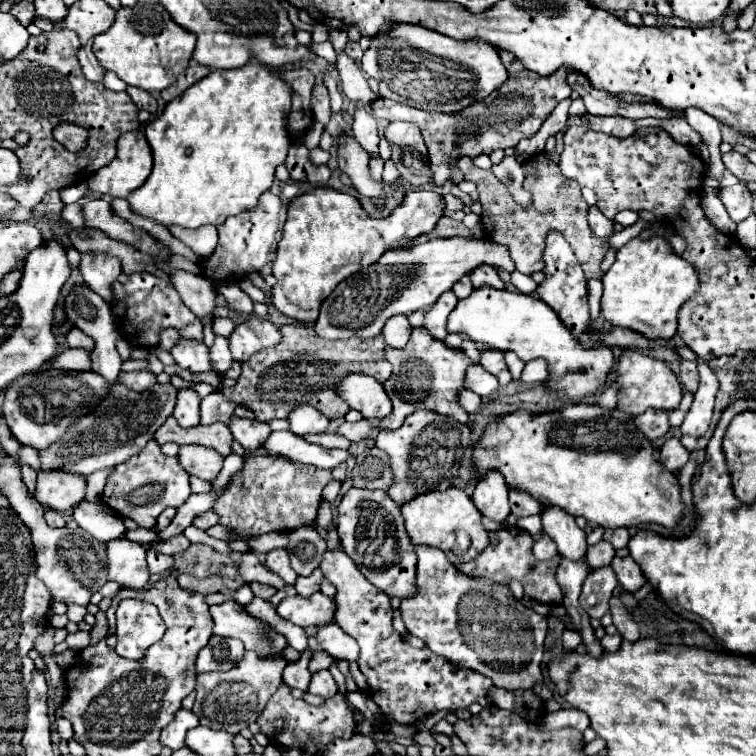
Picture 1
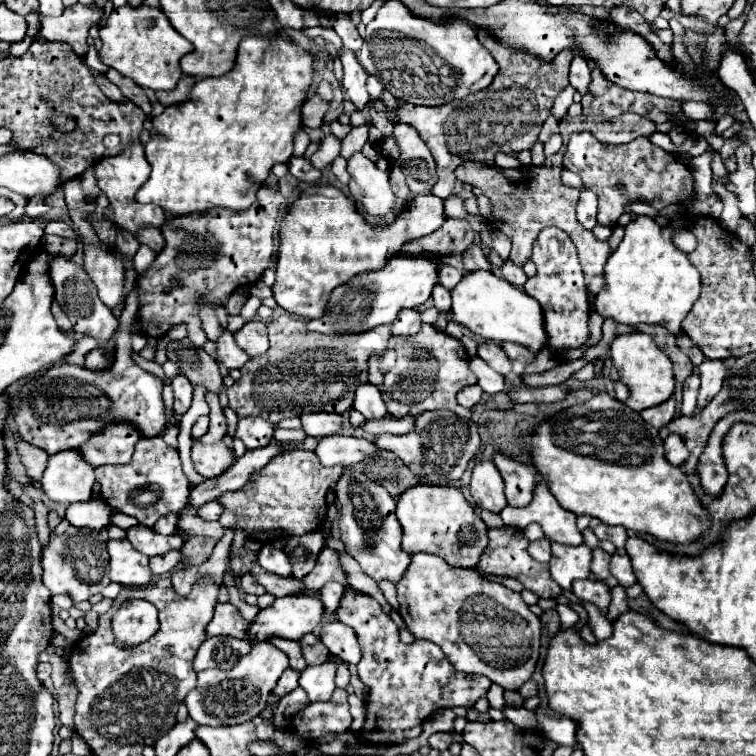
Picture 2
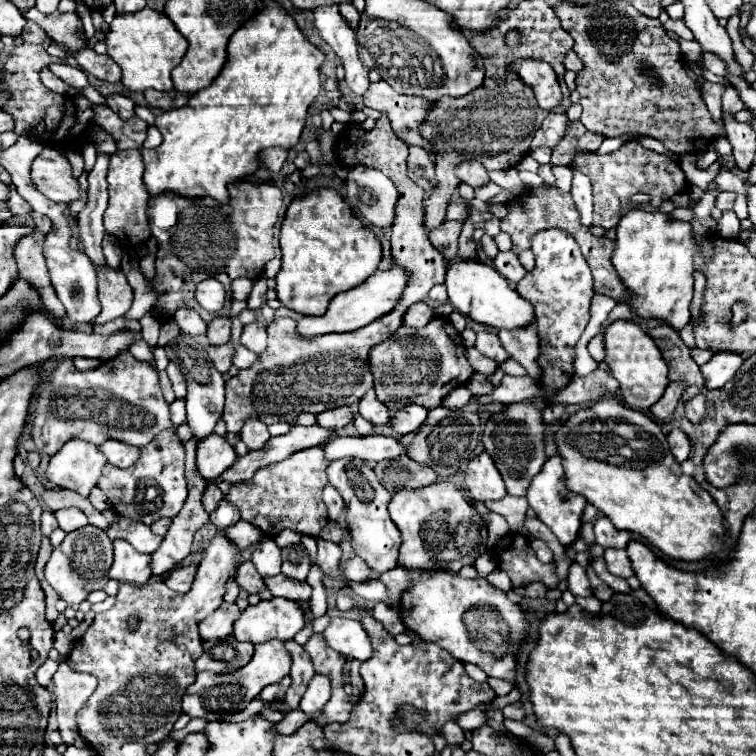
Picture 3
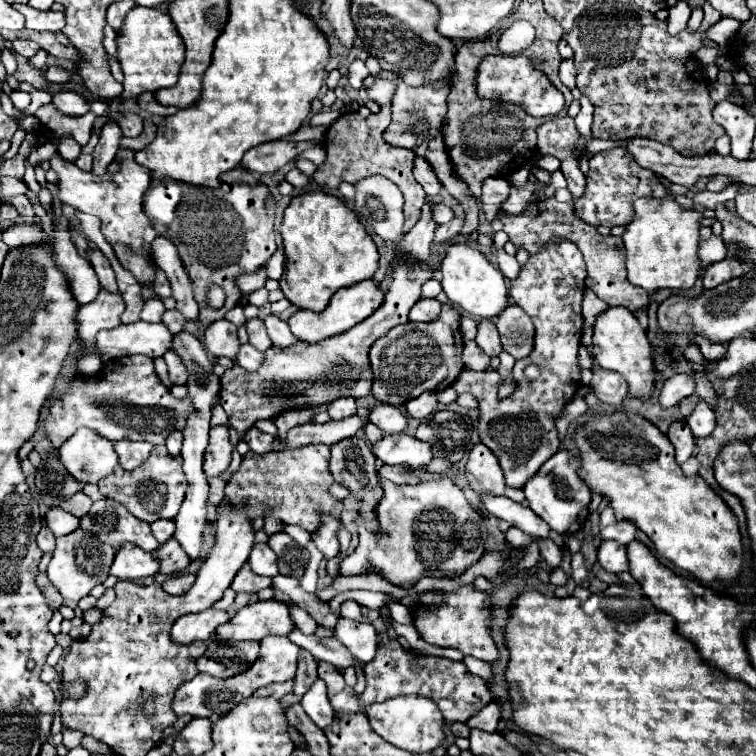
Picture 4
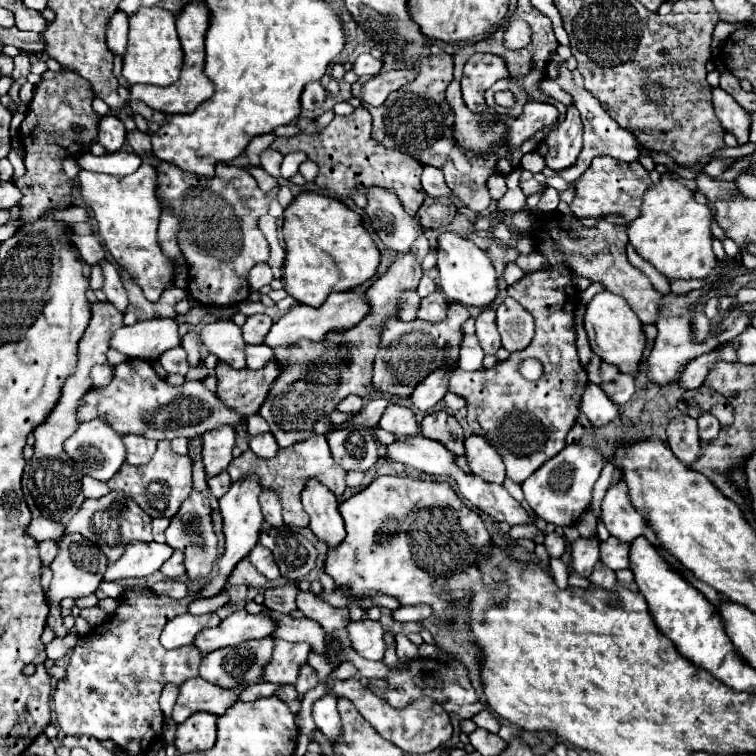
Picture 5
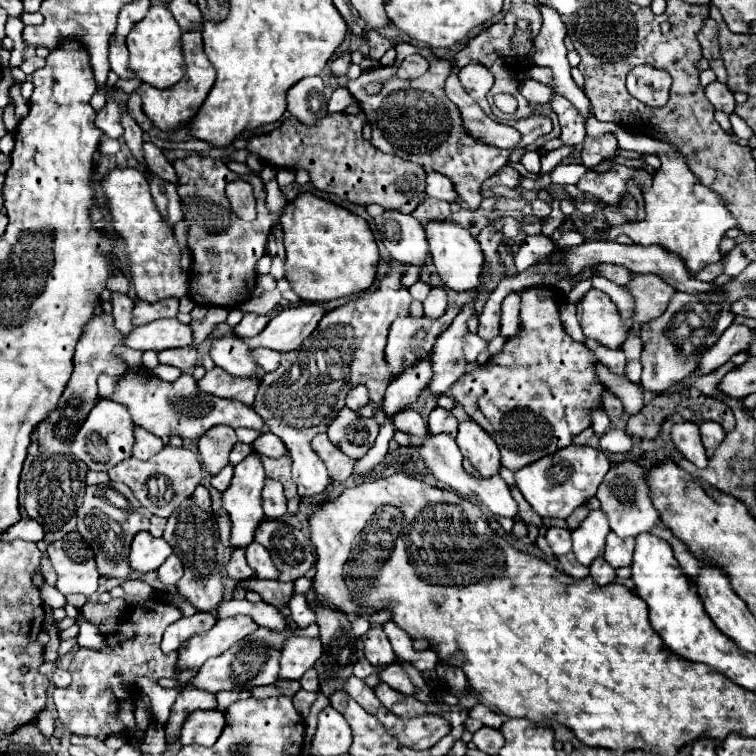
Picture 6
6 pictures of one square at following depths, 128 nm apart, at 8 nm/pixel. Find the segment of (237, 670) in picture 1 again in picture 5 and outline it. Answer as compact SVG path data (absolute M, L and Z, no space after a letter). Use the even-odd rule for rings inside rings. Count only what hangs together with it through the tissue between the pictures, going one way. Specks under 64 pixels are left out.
M274 638L272 660L268 660L268 668L264 668L264 682L278 684L294 684L300 672L300 666L306 662L310 654L310 646L304 642L284 642ZM196 678L196 680L188 680L188 690L180 692L178 702L176 702L176 714L174 720L176 722L184 722L186 718L190 718L194 712L210 712L216 716L222 716L242 694L242 688L220 688L216 684L208 684L204 678Z

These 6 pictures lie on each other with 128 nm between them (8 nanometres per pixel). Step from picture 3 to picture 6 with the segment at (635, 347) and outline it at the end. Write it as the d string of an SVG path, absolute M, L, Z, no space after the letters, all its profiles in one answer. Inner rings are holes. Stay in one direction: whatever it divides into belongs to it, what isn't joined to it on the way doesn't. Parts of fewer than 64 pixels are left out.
M590 290L578 304L578 318L586 338L596 340L608 348L622 348L628 332L632 328L630 320L622 320L616 304L608 294L600 290Z

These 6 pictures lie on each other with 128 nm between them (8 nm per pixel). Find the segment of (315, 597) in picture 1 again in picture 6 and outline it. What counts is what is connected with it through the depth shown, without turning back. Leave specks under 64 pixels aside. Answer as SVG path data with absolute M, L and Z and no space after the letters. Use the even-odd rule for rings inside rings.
M248 616L218 620L208 632L196 634L180 646L178 668L200 668L210 656L218 656L226 652L232 644L252 634L256 628L258 624Z

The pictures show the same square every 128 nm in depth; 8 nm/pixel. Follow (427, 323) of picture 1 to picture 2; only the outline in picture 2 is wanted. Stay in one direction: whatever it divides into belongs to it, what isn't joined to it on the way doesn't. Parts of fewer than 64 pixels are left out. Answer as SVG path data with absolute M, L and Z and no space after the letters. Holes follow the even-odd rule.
M436 286L434 288L434 292L432 292L432 300L434 300L434 306L442 312L442 314L446 314L446 312L450 312L450 292L444 288L444 286Z

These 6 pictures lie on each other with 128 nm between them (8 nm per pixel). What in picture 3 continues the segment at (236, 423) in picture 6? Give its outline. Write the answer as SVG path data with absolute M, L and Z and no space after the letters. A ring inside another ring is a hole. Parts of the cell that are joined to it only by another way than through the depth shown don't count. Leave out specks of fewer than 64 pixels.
M124 352L108 362L102 362L94 370L76 370L72 360L66 360L54 368L46 382L36 386L32 396L32 424L30 434L36 448L48 456L54 456L62 444L72 438L88 440L90 444L102 444L104 440L120 440L130 446L144 446L150 444L162 430L170 428L170 408L162 396L158 374L152 364L136 360L130 352Z

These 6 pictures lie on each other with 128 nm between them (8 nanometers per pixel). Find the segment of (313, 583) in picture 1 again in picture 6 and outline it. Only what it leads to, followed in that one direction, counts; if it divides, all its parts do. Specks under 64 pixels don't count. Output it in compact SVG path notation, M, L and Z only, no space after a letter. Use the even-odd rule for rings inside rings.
M392 270L390 278L380 280L370 292L354 296L344 306L328 312L312 336L308 336L300 348L282 354L280 368L266 374L256 394L254 410L264 420L266 428L274 432L292 458L292 480L298 486L300 498L320 498L320 494L330 484L326 466L316 456L310 440L326 432L328 424L336 418L336 412L344 408L344 398L350 388L364 384L368 388L370 400L382 404L386 386L390 384L388 364L384 362L384 346L392 320L408 316L412 296L406 286L402 286L398 270ZM354 306L354 318L348 324L334 324L332 316L348 316L346 310Z

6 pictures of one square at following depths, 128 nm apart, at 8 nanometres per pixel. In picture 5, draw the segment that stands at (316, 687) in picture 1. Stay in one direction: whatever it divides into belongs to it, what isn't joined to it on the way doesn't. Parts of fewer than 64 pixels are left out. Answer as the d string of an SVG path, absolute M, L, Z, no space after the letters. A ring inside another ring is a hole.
M326 694L318 698L312 706L312 718L316 728L330 740L334 742L336 736L342 734L342 722L336 710L336 698L332 694Z

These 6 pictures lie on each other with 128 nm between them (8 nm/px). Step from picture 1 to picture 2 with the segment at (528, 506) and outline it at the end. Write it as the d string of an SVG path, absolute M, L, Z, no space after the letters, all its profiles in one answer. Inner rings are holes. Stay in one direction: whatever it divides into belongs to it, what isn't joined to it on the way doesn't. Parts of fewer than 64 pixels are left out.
M500 452L494 454L494 464L506 482L508 504L518 506L518 508L528 506L534 496L534 488L538 484L536 468L532 464L520 464Z

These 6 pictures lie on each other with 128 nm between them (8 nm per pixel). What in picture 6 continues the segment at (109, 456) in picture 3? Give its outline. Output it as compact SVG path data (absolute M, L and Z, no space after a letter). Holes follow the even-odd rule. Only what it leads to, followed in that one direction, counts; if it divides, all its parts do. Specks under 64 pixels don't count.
M134 428L134 448L132 448L132 456L138 460L148 460L150 456L154 456L156 452L162 450L164 440L156 438L154 434L142 430L142 428Z

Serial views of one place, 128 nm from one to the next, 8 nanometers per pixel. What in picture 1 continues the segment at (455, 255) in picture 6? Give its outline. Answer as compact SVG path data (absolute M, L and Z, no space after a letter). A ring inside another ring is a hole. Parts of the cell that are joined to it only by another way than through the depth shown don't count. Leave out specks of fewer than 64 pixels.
M488 286L474 290L452 310L446 330L466 334L470 340L480 342L492 350L516 352L522 362L544 358L548 362L546 384L552 396L558 400L578 402L586 394L598 392L606 384L614 366L614 354L608 346L584 346L572 336L572 332L562 324L558 314L552 312L548 304L520 292L494 290Z

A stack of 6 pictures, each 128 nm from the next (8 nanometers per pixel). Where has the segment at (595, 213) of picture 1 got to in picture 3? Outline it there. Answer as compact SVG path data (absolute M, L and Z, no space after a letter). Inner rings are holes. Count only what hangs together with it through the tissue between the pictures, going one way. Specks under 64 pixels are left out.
M574 170L572 198L576 202L580 216L582 216L582 224L590 226L592 224L592 184L590 184L590 178L578 170Z

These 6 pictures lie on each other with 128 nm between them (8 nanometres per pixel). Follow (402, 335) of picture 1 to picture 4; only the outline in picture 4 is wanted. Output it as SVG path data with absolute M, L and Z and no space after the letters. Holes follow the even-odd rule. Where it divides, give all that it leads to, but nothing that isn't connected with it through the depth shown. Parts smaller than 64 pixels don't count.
M420 298L412 310L410 310L410 320L412 322L432 322L438 318L440 314L440 302L438 300L432 300L432 298Z

